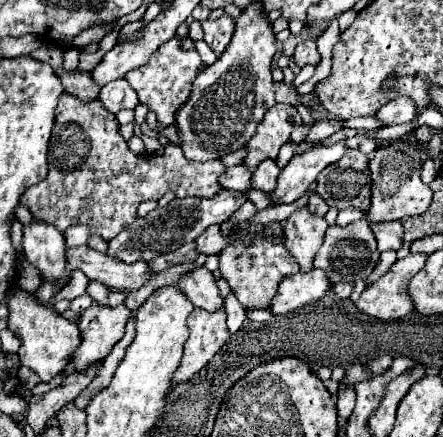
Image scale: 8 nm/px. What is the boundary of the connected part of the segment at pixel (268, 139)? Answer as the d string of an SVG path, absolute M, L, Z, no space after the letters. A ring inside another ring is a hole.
M275 104L245 146L247 158L243 160L243 164L247 166L247 170L255 172L257 166L267 158L275 160L279 148L287 142L287 136L299 124L301 124L301 116L297 108L289 104Z

